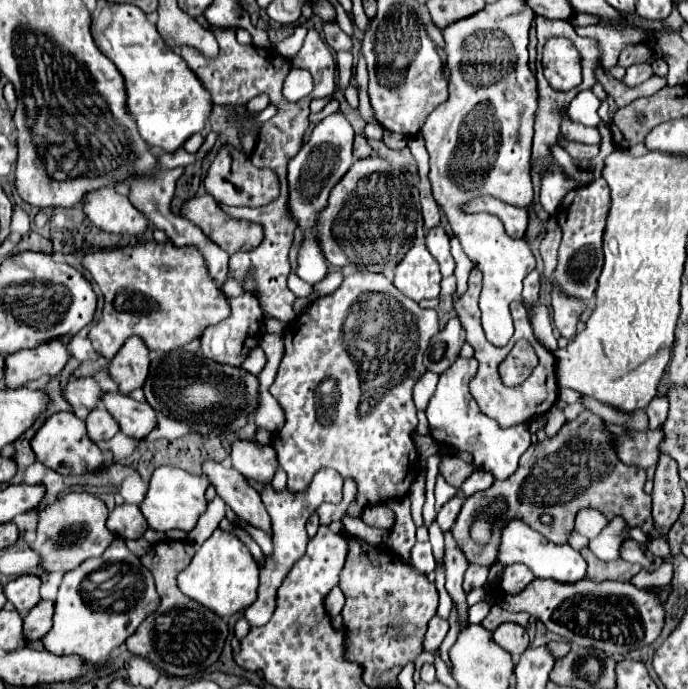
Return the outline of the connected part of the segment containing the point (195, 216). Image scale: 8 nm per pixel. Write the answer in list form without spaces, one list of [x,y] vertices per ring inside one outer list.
[[[208,193],[188,199],[182,205],[182,217],[200,227],[210,241],[230,255],[238,249],[250,251],[262,241],[260,225],[232,219]]]

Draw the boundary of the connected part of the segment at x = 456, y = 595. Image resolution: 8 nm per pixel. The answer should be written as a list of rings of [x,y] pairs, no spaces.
[[[444,533],[444,539],[446,539],[446,557],[444,557],[446,591],[456,605],[458,625],[462,631],[468,627],[468,603],[466,603],[466,591],[462,589],[462,577],[464,577],[464,571],[468,569],[468,561],[464,553],[460,553],[460,547],[456,545],[456,541],[452,541],[450,533]]]

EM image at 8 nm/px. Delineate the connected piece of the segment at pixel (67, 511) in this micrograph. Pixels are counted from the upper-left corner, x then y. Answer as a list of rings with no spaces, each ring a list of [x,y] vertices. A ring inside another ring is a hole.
[[[84,491],[66,493],[60,499],[56,499],[52,505],[42,507],[38,511],[36,539],[34,543],[30,543],[30,549],[34,549],[40,555],[42,571],[66,573],[76,569],[90,557],[100,557],[104,549],[114,541],[114,535],[106,527],[106,517],[108,517],[108,509],[104,501]]]

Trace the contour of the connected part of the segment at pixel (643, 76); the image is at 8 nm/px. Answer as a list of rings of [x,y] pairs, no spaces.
[[[642,63],[642,65],[632,65],[626,69],[626,77],[622,83],[626,83],[628,87],[636,87],[640,83],[644,83],[646,79],[650,79],[654,73],[652,73],[652,67],[650,63]]]

